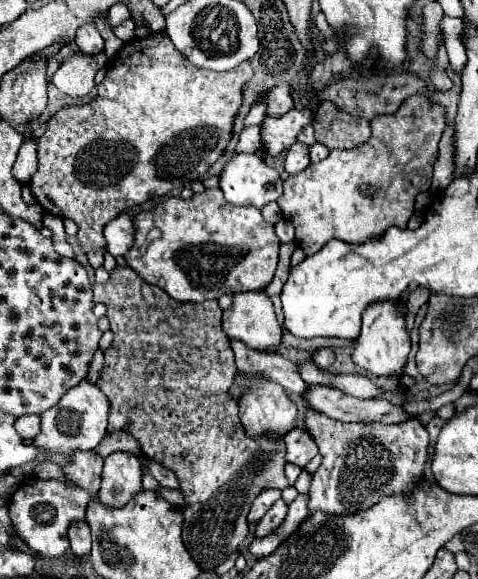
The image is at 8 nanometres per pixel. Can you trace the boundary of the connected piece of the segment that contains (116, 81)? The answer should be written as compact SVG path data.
M160 31L160 33L150 33L148 37L132 37L130 41L124 43L126 47L122 47L122 51L118 51L118 55L112 59L110 69L104 77L104 81L98 85L98 95L82 107L62 107L50 121L48 121L48 129L46 133L38 139L38 171L32 175L30 179L30 191L36 197L36 201L42 205L42 209L50 215L56 217L64 217L64 219L72 219L78 225L78 239L80 245L86 253L96 251L96 249L106 249L106 241L102 235L102 229L108 221L112 221L114 217L118 217L122 211L136 207L148 199L152 199L154 195L162 197L168 191L176 189L176 187L186 187L190 185L190 181L202 179L206 175L206 171L210 169L212 163L216 163L216 159L224 153L224 149L228 147L230 139L232 139L232 125L234 125L234 117L240 109L242 103L242 87L252 79L254 71L250 61L238 65L236 69L224 71L224 73L216 73L216 71L208 71L208 69L200 69L194 67L182 53L176 51L176 47L170 43L170 37Z

